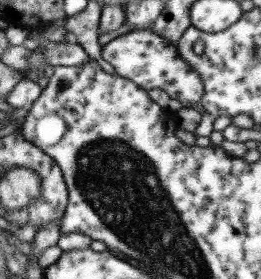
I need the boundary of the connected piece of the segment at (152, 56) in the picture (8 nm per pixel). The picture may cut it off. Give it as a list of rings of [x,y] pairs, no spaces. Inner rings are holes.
[[[151,29],[131,30],[102,46],[102,57],[115,68],[117,75],[132,80],[139,88],[164,90],[171,98],[180,100],[184,106],[200,109],[204,95],[201,77],[178,53],[177,44],[171,44]]]

